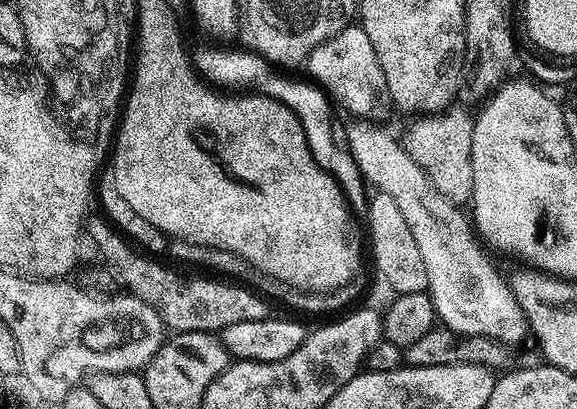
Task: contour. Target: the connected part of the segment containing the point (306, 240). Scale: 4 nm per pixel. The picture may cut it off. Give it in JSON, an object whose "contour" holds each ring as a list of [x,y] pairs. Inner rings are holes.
{"contour":[[[155,32],[155,36],[143,36],[143,56],[134,53],[135,77],[131,80],[131,101],[127,100],[121,108],[123,121],[119,124],[119,133],[115,132],[113,136],[115,161],[109,168],[109,174],[115,179],[121,198],[125,198],[125,202],[129,202],[129,206],[133,206],[133,210],[137,210],[141,218],[153,222],[153,226],[157,226],[157,230],[161,230],[172,241],[184,240],[208,250],[237,254],[254,271],[256,268],[259,276],[275,278],[277,282],[285,282],[299,292],[334,292],[335,289],[352,283],[356,279],[355,271],[359,268],[359,236],[355,233],[355,220],[347,209],[347,200],[343,197],[342,190],[339,189],[340,181],[322,169],[310,153],[305,130],[302,129],[297,115],[271,97],[258,94],[220,94],[196,75],[192,67],[192,57],[184,48],[183,36],[178,40],[171,40],[171,36],[163,36],[163,32]]]}

